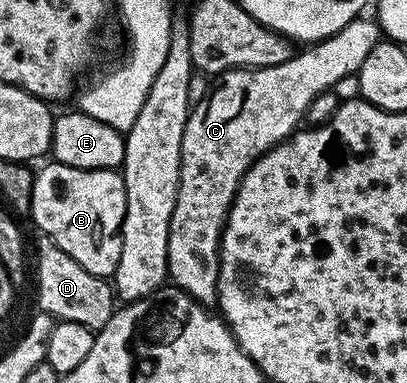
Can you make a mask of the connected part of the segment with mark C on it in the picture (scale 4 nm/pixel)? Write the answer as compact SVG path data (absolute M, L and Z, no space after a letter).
M358 18L326 40L310 44L287 62L266 68L233 68L216 77L217 85L189 109L187 126L183 130L183 150L179 170L179 194L169 223L167 238L168 279L183 292L206 306L217 304L217 283L221 277L221 235L229 220L229 211L247 170L262 154L288 140L305 120L305 112L319 94L336 89L340 80L352 77L363 66L363 58L382 39L376 19Z

